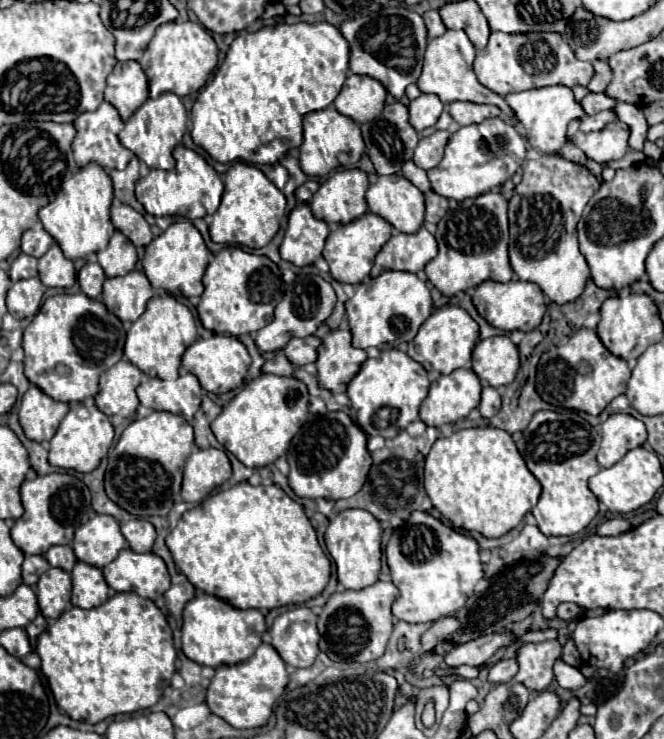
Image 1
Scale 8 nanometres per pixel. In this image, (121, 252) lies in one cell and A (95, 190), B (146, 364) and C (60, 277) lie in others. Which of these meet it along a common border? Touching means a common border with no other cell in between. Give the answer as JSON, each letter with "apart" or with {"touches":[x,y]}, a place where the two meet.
{"A":{"touches":[107,243]},"B":"apart","C":"apart"}

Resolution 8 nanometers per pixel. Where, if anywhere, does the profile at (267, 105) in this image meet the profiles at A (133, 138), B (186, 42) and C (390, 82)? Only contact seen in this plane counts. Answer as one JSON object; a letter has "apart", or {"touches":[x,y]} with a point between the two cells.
{"A":{"touches":[189,120]},"B":{"touches":[210,77]},"C":{"touches":[348,45]}}

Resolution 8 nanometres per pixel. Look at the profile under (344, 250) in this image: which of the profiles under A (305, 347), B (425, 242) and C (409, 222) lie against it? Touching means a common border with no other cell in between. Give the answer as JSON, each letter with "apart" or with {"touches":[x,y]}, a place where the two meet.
{"A":"apart","B":{"touches":[377,253]},"C":{"touches":[383,218]}}

